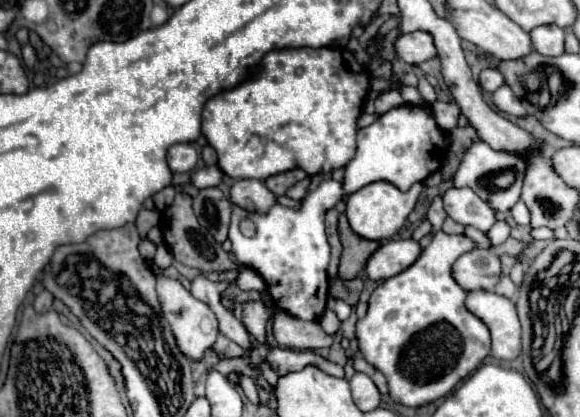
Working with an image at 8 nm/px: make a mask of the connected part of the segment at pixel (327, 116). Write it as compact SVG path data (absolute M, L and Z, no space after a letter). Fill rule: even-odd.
M322 47L322 49L286 49L286 51L272 51L264 57L262 67L258 71L254 71L252 79L246 79L244 83L240 83L238 87L230 89L230 91L222 91L216 97L212 97L202 113L202 133L206 135L208 143L216 149L218 153L218 167L230 175L232 179L258 179L258 181L266 181L268 177L276 175L276 173L284 173L296 167L302 167L308 175L318 175L318 173L330 173L334 169L344 167L356 153L356 119L362 113L362 105L364 99L368 97L368 87L370 87L370 77L366 73L366 69L354 59L354 55L348 49L342 47Z

